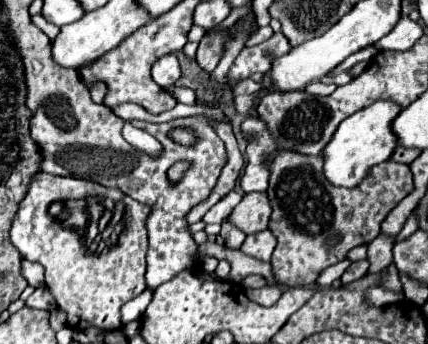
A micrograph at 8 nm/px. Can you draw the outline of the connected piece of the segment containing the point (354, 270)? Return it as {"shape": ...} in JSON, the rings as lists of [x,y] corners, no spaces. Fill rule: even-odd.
{"shape":[[[367,260],[353,262],[353,264],[345,270],[345,274],[341,276],[341,282],[343,282],[343,284],[349,284],[349,282],[353,282],[353,280],[359,280],[359,278],[363,278],[363,276],[367,274],[367,270],[369,270],[369,262],[367,262]]]}

